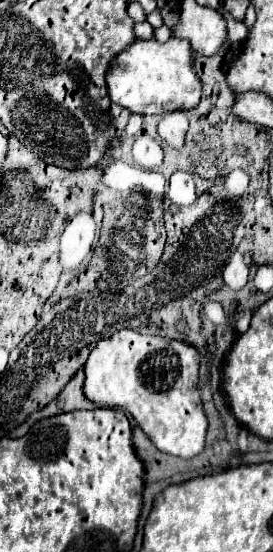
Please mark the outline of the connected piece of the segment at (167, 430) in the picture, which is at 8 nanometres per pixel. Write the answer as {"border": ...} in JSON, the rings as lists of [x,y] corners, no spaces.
{"border":[[[120,329],[112,337],[102,339],[92,349],[84,365],[86,373],[84,395],[98,407],[126,409],[160,451],[190,459],[204,451],[206,429],[208,429],[208,419],[198,391],[198,381],[200,381],[198,367],[200,367],[200,351],[192,345],[180,341],[166,341],[164,337],[156,335],[140,335],[132,329]]]}

